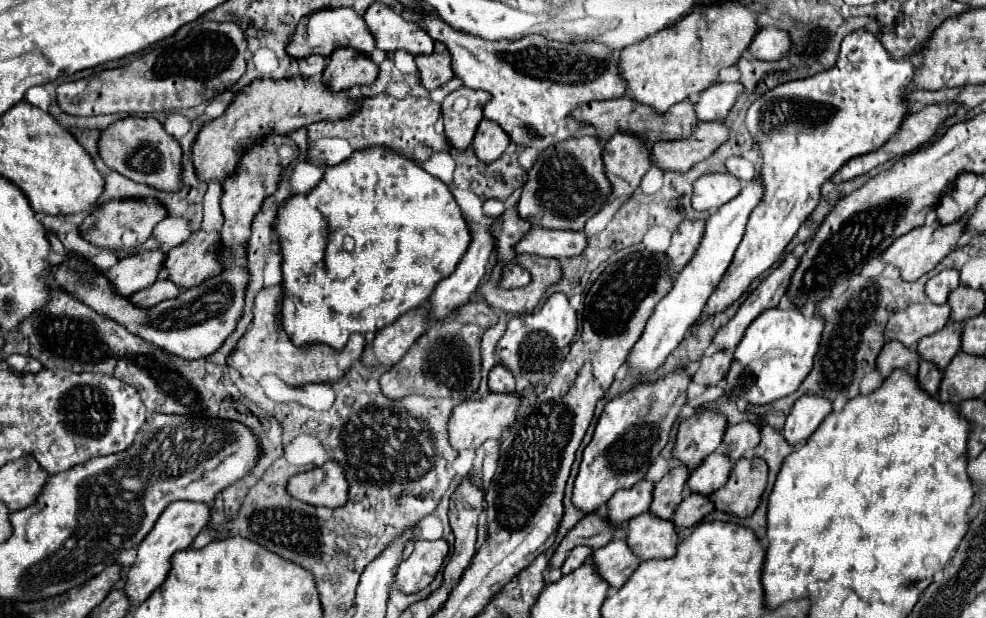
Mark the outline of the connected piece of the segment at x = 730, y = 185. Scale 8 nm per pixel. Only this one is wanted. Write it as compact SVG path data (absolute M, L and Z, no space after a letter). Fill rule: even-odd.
M709 173L695 181L693 191L693 207L697 211L715 211L713 207L721 207L741 191L741 181L731 173Z

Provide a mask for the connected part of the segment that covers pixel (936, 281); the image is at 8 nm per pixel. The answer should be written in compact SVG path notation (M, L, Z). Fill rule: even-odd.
M945 269L941 273L937 273L935 277L931 277L925 285L925 295L931 303L935 305L941 305L947 301L949 293L953 289L959 287L959 271L955 269Z

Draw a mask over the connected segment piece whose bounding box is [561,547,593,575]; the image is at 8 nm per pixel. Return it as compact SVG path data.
M575 547L575 549L571 549L569 557L565 559L565 563L563 563L563 567L561 567L563 575L567 575L567 573L579 569L579 567L591 557L591 553L593 553L591 547Z

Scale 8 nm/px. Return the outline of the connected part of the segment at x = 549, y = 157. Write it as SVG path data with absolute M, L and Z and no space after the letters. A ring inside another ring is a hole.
M573 137L563 143L547 147L537 165L527 173L527 183L523 185L517 211L523 219L529 219L535 227L543 229L573 229L581 231L589 217L599 213L611 195L611 183L607 181L601 143L597 137Z

